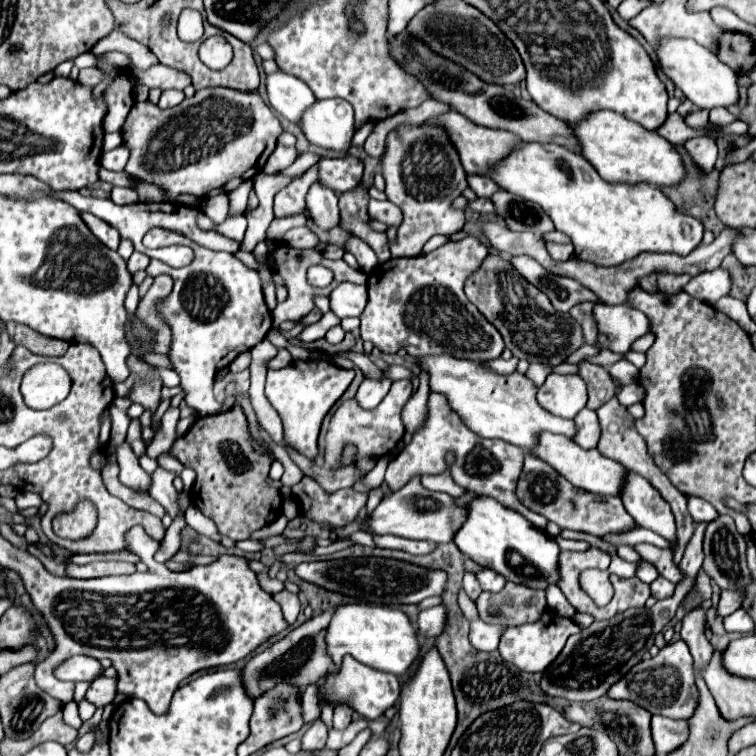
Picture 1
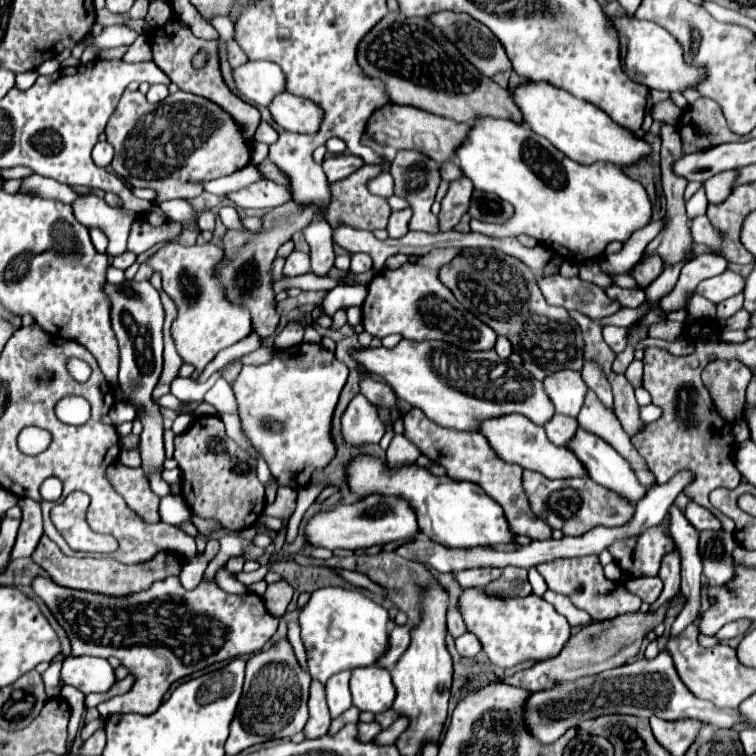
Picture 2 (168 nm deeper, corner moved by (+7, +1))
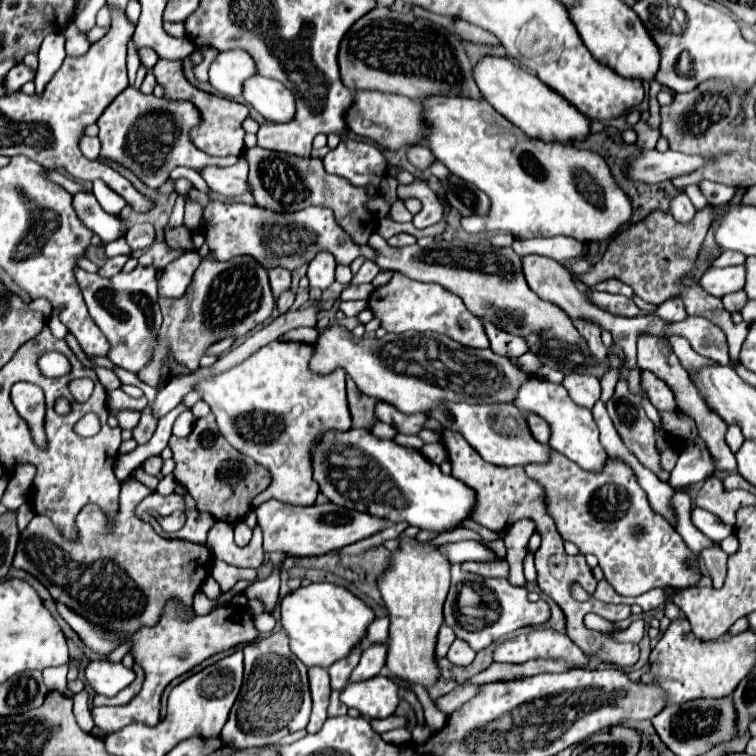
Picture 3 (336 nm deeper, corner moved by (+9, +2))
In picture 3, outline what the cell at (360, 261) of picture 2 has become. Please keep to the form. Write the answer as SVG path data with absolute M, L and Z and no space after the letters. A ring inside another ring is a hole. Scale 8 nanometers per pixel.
M365 260L363 266L359 268L359 272L353 276L353 284L363 284L363 282L371 282L375 276L379 274L379 266L371 260Z

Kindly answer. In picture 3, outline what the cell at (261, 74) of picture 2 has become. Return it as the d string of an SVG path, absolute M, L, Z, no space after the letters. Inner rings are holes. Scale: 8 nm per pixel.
M229 50L221 52L209 68L209 82L213 88L231 100L241 98L245 80L257 76L257 64L251 54L245 50Z

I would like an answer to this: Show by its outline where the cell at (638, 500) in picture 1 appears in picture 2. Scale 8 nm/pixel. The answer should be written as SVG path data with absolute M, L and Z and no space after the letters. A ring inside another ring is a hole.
M577 429L577 433L573 435L573 439L567 443L567 447L577 455L577 459L581 461L581 465L587 469L587 475L595 483L599 483L599 485L603 485L603 487L619 493L621 497L625 497L631 503L637 503L645 495L647 489L637 481L637 477L631 471L629 463L609 443L605 443L601 437L589 435L589 431L585 431L585 429Z

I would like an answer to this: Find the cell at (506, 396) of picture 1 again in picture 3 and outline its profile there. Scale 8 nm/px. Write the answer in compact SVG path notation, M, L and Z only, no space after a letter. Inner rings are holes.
M329 326L315 342L315 358L311 370L327 374L343 368L359 386L359 390L375 400L391 402L405 414L429 414L441 402L467 404L501 404L515 402L519 386L531 376L517 368L509 358L497 356L493 350L477 350L435 332L403 332L379 338L357 340L343 326Z

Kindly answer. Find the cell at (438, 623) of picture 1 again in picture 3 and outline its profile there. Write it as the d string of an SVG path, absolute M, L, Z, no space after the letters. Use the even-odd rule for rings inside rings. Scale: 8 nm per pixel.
M387 642L385 644L367 644L363 648L361 654L361 662L357 664L357 668L351 674L351 682L359 682L359 680L369 680L373 676L377 676L387 660Z

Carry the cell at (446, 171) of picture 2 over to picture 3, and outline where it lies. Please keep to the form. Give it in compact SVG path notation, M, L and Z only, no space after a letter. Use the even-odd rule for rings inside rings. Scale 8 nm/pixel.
M413 146L413 148L407 148L407 158L409 162L421 170L421 172L429 172L431 164L435 162L435 156L433 152L427 148L427 146Z

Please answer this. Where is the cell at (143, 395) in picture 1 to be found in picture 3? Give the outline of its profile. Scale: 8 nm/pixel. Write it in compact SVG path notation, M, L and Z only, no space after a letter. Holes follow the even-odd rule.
M137 266L129 274L119 272L111 278L89 274L81 268L77 268L75 274L91 318L95 320L95 324L101 328L101 332L107 336L111 344L107 358L133 374L137 374L141 368L145 368L151 362L161 330L161 310L157 304L155 272L157 270L153 266Z

